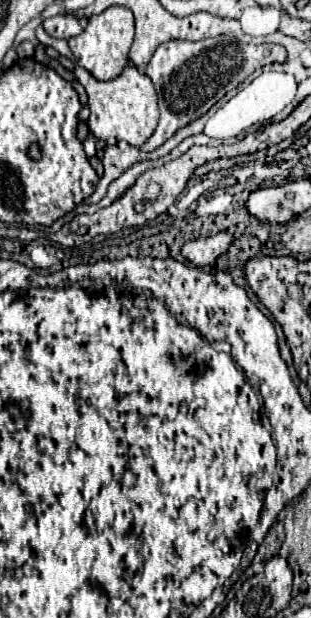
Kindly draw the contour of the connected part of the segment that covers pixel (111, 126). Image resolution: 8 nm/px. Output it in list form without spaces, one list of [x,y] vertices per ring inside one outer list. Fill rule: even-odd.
[[[127,64],[127,68],[115,80],[99,82],[87,70],[77,66],[75,80],[83,84],[83,88],[87,90],[89,96],[87,102],[91,108],[89,128],[93,130],[95,138],[105,142],[125,140],[135,148],[141,148],[151,138],[159,120],[159,108],[157,108],[157,94],[149,76],[141,74],[133,64]]]

